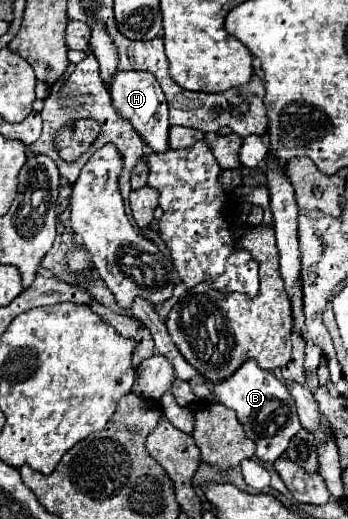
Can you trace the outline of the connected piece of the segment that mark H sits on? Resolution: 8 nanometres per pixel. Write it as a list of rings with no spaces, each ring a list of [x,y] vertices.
[[[127,70],[127,72],[115,72],[109,82],[109,96],[111,106],[115,112],[131,122],[135,132],[141,136],[141,140],[153,148],[153,152],[161,154],[169,150],[169,112],[167,112],[167,100],[163,96],[163,90],[153,74],[143,70]]]

